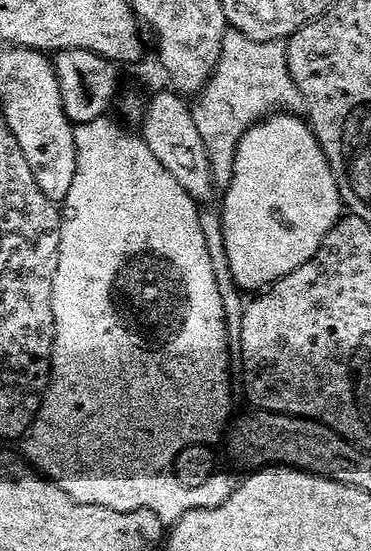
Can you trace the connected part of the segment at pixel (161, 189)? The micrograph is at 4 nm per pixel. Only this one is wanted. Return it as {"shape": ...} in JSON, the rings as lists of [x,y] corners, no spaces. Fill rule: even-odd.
{"shape":[[[110,118],[101,120],[93,120],[92,122],[84,122],[74,128],[74,153],[76,154],[76,174],[72,178],[72,186],[68,186],[68,194],[65,200],[60,204],[60,215],[62,217],[62,225],[60,226],[60,250],[58,251],[58,265],[56,266],[56,274],[52,278],[52,314],[54,315],[54,353],[52,354],[52,362],[50,363],[50,386],[46,389],[46,396],[42,400],[42,409],[38,411],[38,416],[30,425],[29,432],[24,437],[26,443],[25,459],[43,476],[51,479],[54,483],[64,490],[64,494],[68,494],[76,502],[84,502],[85,504],[95,504],[96,506],[108,506],[109,508],[129,508],[130,510],[140,510],[141,508],[153,508],[156,518],[162,520],[163,525],[173,525],[174,521],[179,520],[184,514],[188,514],[190,508],[211,508],[212,506],[220,506],[220,502],[224,502],[230,496],[230,488],[227,485],[211,482],[209,484],[201,484],[200,486],[184,486],[176,478],[174,473],[174,459],[180,450],[184,450],[184,446],[192,446],[193,444],[209,444],[215,443],[214,439],[223,432],[227,427],[226,415],[230,412],[230,364],[226,361],[226,308],[222,305],[222,292],[218,289],[218,276],[214,273],[214,260],[210,257],[210,244],[206,241],[206,232],[202,229],[202,220],[198,217],[199,201],[194,200],[188,194],[188,190],[184,190],[184,186],[180,186],[180,182],[176,182],[176,178],[172,178],[172,174],[168,174],[168,170],[164,170],[164,166],[160,166],[160,158],[156,158],[156,154],[152,154],[152,150],[148,150],[148,146],[143,142],[141,135],[129,132],[126,128],[121,128],[118,124],[113,124]]]}

